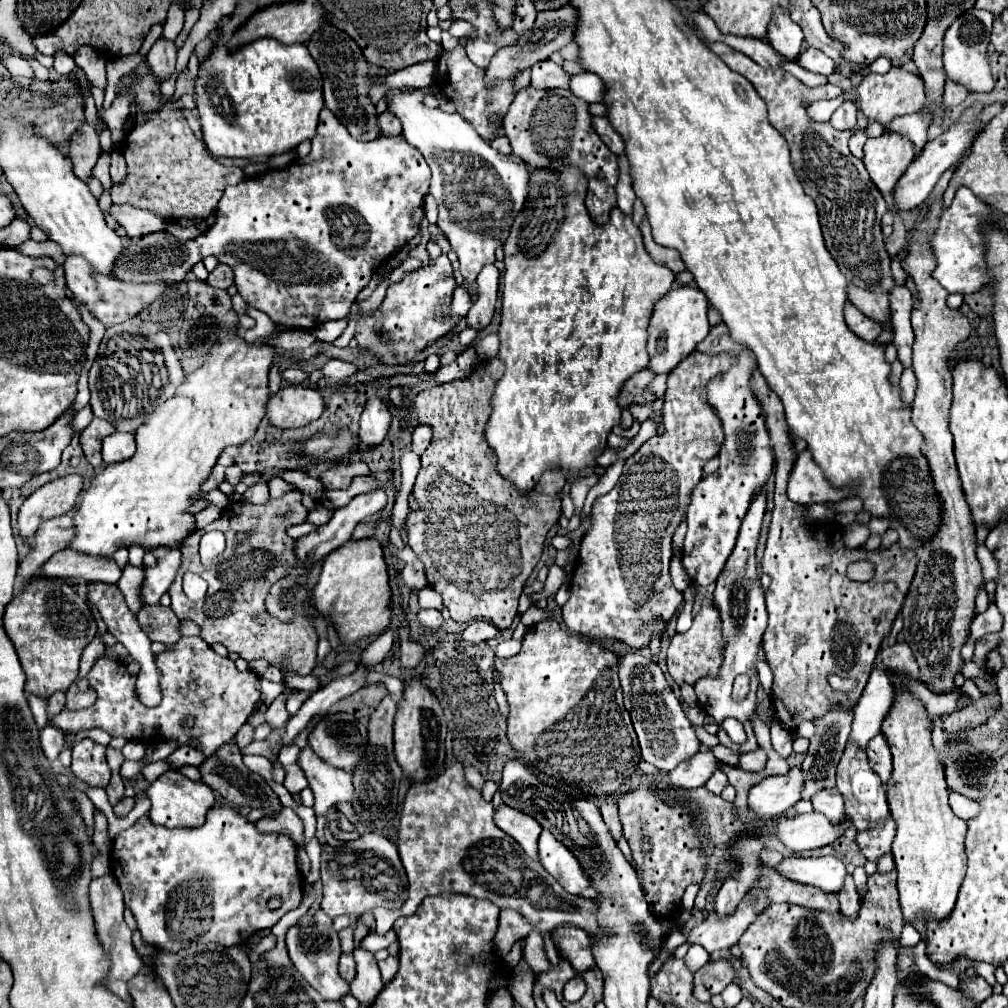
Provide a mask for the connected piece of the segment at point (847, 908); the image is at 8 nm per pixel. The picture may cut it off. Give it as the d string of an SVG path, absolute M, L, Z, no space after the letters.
M850 873L846 877L844 888L838 892L838 899L841 913L849 920L854 921L860 909L861 898Z

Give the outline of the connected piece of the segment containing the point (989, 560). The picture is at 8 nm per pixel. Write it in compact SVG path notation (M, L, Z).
M985 544L977 546L976 555L984 572L984 580L998 580L998 562L992 556L992 552L986 548Z

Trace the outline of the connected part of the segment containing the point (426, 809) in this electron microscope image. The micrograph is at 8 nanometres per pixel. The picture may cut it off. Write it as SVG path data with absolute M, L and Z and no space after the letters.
M452 762L432 786L410 786L400 814L396 844L408 874L408 900L396 914L398 918L412 914L426 896L440 892L486 898L502 910L516 910L532 924L532 932L524 938L522 960L534 974L542 974L550 968L550 962L544 962L544 932L572 924L602 938L608 932L598 924L600 906L592 898L568 894L540 862L532 862L520 850L520 844L494 824L492 816L492 804L466 784L460 762Z

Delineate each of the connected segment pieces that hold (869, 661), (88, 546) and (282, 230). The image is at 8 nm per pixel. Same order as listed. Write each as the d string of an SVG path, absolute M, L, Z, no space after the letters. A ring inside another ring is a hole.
M760 372L752 376L752 390L756 390L756 398L760 398L766 412L766 426L772 446L776 448L774 512L762 558L762 572L772 578L766 592L768 628L764 632L762 646L766 662L774 674L774 716L786 730L796 730L800 722L818 720L836 704L842 710L852 710L856 706L872 672L876 652L882 640L890 634L892 622L902 608L918 558L912 550L900 550L896 544L892 548L872 552L862 548L846 550L840 530L818 538L818 534L802 522L804 508L786 496L786 482L792 462L796 460L796 452L792 450L780 398L768 390ZM858 560L874 564L876 572L870 582L854 582L846 576L848 564ZM830 674L856 678L856 690L850 694L834 692L828 684Z
M232 332L222 334L220 342L208 352L206 362L196 372L188 374L176 394L160 404L152 416L148 416L148 422L136 430L136 454L120 464L106 466L104 472L92 480L76 508L74 536L66 548L98 558L112 558L118 548L130 546L142 546L146 550L156 546L180 548L188 534L196 530L194 514L188 512L188 508L192 506L192 498L200 492L202 482L210 476L216 460L224 448L250 440L264 418L264 406L270 396L268 368L272 364L272 356L274 350L266 342L248 344Z
M322 110L320 112L320 122L318 122L318 136L312 138L311 152L304 160L296 160L292 166L288 166L288 170L272 170L266 172L264 176L258 178L250 178L250 180L242 180L240 184L228 186L224 190L222 196L222 208L218 208L218 216L216 222L212 224L212 228L204 234L200 234L194 240L188 242L178 242L174 236L170 234L148 234L148 236L140 236L140 238L126 238L126 254L124 254L124 262L120 262L120 270L116 270L116 276L128 282L158 282L158 280L172 280L180 282L184 280L184 276L188 274L188 270L202 258L206 256L216 256L222 260L222 252L224 252L224 264L228 264L234 270L234 276L238 276L238 294L254 308L266 312L276 324L288 326L288 328L314 328L322 322L328 320L340 320L346 318L350 314L350 308L356 300L356 296L360 294L360 290L368 284L370 276L374 274L374 270L378 270L390 256L394 250L402 248L410 238L414 238L414 234L418 232L418 226L412 222L412 212L424 204L424 196L428 194L428 182L430 182L430 168L424 160L422 154L418 154L402 136L392 136L392 138L378 138L372 142L360 142L354 140L348 130L344 130L344 126L340 126L340 122L336 122L334 114L330 110Z

